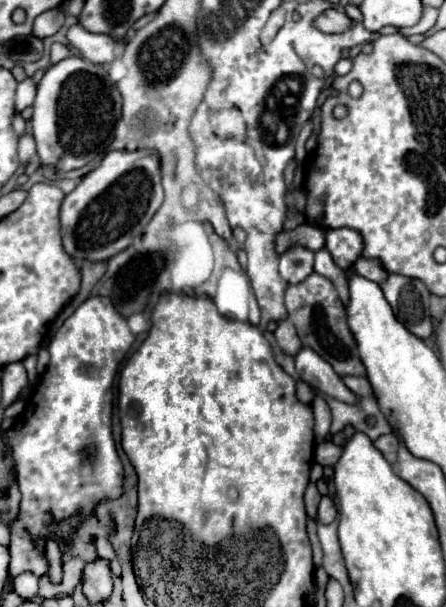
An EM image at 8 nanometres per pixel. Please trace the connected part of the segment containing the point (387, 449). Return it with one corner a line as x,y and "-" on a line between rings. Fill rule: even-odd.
384,434
384,436
380,436
374,444
376,444
376,448
382,452
382,456
384,456
390,464
394,464
394,462
396,462
398,438
396,438
394,434

